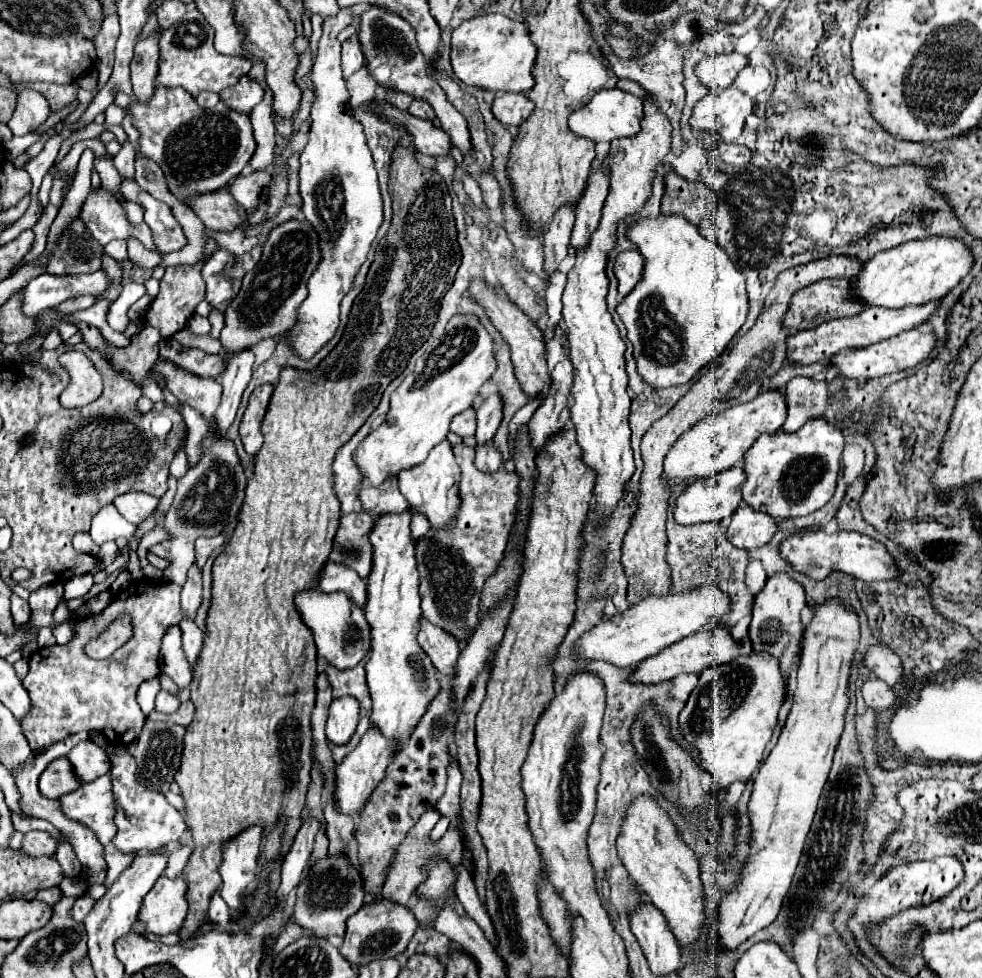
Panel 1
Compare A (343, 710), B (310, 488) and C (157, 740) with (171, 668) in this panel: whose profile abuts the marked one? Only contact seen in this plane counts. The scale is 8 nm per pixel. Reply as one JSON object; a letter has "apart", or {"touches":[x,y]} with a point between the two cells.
{"A":"apart","B":{"touches":[190,683]},"C":"apart"}

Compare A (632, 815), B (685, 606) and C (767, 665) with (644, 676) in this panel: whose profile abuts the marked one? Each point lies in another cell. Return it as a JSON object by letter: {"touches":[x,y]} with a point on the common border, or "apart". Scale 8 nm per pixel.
{"A":"apart","B":{"touches":[677,641]},"C":{"touches":[719,663]}}

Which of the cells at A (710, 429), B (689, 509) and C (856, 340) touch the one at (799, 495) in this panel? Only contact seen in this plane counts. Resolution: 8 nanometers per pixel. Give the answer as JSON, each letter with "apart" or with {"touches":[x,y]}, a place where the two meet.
{"A":{"touches":[755,442]},"B":{"touches":[743,483]},"C":"apart"}

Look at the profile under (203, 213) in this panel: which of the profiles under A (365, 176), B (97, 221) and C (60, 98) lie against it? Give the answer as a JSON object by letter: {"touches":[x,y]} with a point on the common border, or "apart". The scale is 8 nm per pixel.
{"A":"apart","B":"apart","C":"apart"}

